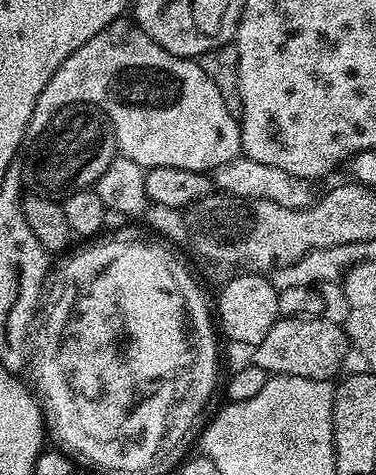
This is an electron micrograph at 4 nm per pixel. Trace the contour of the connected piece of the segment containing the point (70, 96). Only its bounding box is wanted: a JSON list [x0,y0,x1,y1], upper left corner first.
[27,18,241,173]

